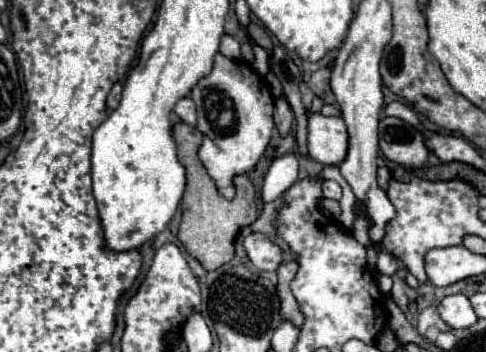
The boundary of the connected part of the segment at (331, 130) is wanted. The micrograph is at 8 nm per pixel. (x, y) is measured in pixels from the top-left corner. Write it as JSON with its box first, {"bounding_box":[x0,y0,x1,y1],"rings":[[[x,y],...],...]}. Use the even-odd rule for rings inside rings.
{"bounding_box":[307,114,347,164],"rings":[[[309,114],[307,120],[309,156],[321,164],[339,164],[347,154],[347,128],[339,116]]]}

